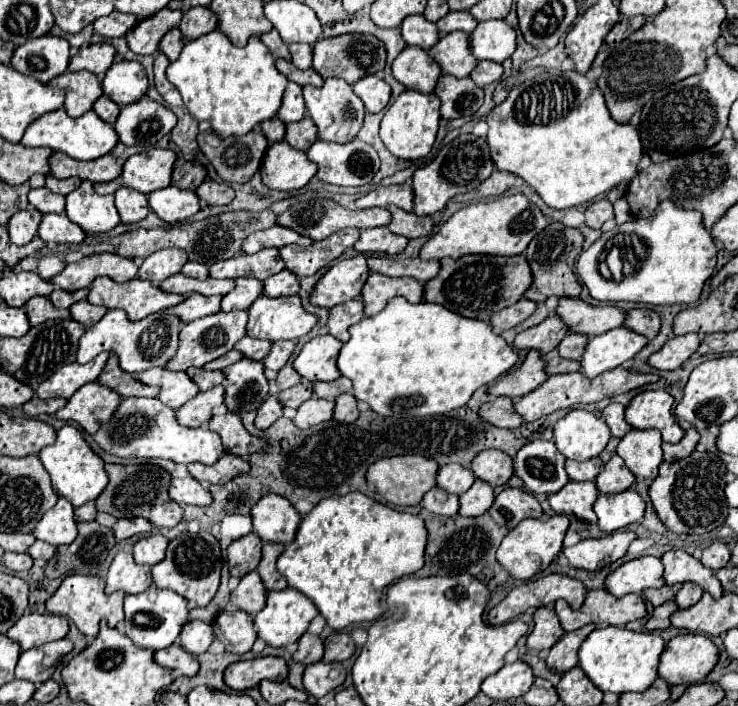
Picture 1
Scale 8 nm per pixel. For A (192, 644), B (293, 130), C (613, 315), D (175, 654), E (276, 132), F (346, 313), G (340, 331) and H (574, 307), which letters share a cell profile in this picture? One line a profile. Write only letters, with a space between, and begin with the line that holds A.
A
B
C H
D
E
F G

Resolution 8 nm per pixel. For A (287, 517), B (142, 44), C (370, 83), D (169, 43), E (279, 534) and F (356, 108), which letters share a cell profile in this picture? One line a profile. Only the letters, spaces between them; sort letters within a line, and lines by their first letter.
A E
B
C
D
F

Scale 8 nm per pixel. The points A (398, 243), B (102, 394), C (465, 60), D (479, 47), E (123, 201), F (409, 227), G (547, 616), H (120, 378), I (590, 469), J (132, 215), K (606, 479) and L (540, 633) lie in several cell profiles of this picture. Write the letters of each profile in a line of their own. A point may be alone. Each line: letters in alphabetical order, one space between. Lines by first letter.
A
B
C
D
E J
F
G L
H
I
K

